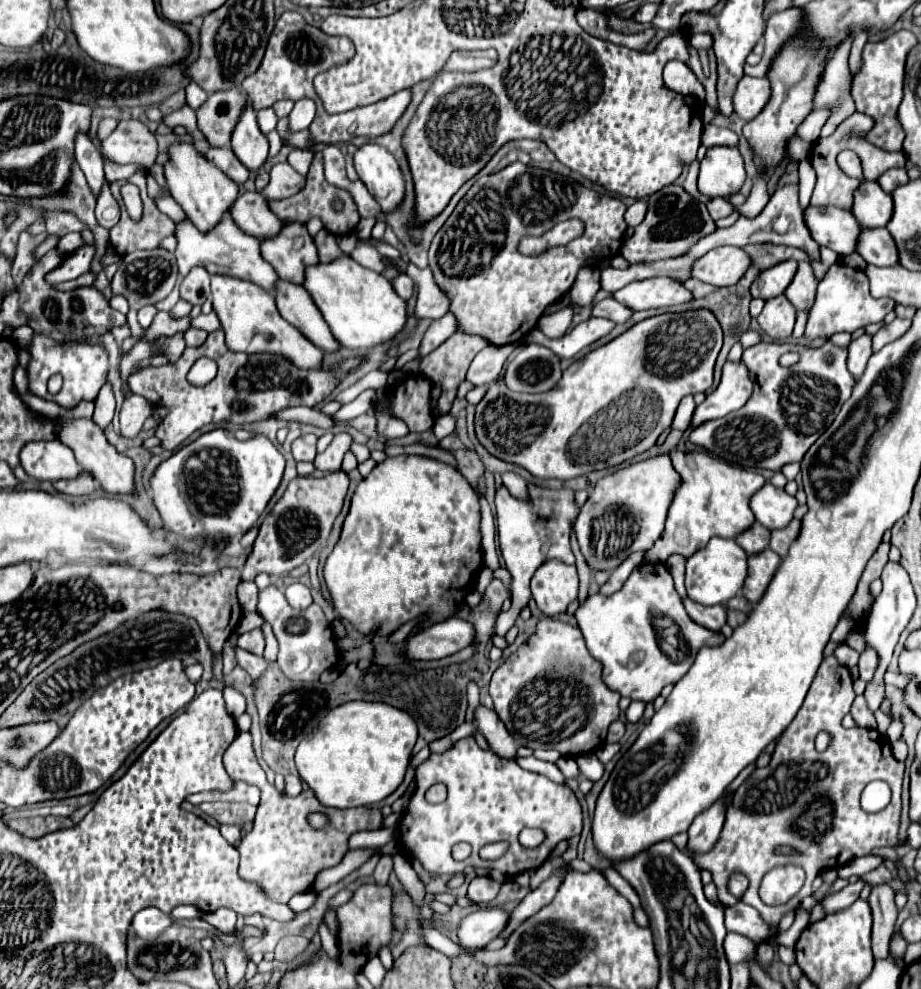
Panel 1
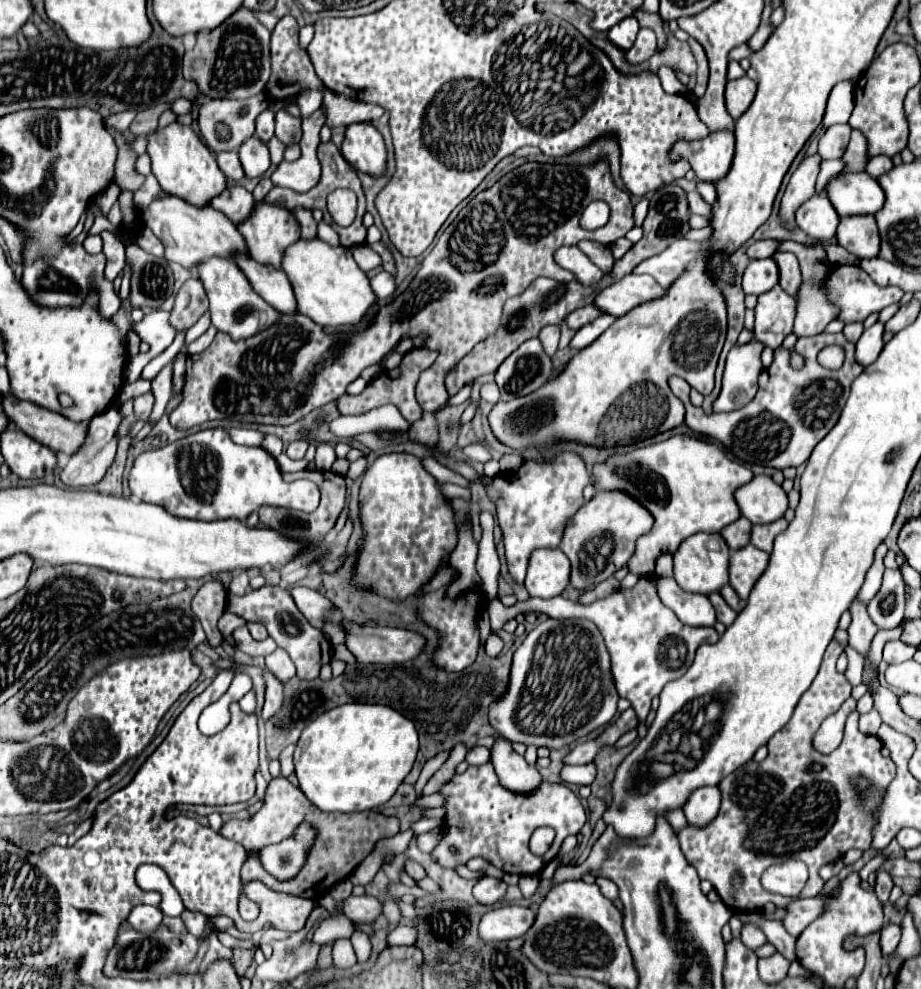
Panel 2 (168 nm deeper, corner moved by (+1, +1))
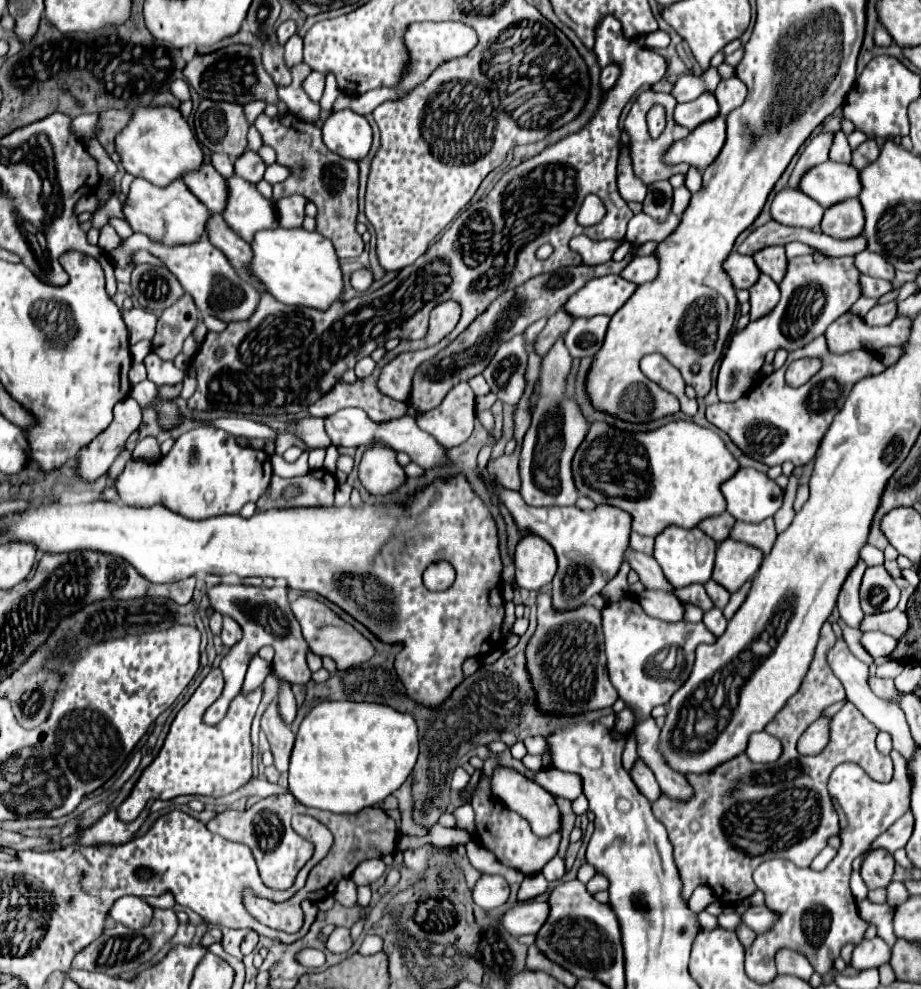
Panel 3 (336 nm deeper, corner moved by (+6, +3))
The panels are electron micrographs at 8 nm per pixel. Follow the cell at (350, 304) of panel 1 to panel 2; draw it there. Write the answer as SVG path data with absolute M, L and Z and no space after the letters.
M300 239L286 249L282 271L292 283L298 301L298 313L310 317L324 331L358 327L368 309L378 303L378 297L370 287L370 277L356 265L350 249L346 247L330 247L320 239Z

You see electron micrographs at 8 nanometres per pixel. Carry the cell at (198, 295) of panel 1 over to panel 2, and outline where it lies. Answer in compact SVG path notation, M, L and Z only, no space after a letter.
M190 277L176 293L176 303L170 321L176 327L176 331L182 331L192 327L206 309L208 309L208 297L204 285L200 283L198 277Z

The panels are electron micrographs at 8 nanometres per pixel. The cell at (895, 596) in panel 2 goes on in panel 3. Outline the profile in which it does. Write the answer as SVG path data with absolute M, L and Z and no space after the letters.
M883 565L867 567L861 581L859 597L865 615L891 611L899 603L899 587L895 585L893 577L885 571Z

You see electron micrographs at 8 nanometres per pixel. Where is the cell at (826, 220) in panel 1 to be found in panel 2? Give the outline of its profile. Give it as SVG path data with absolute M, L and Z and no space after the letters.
M814 195L796 211L796 223L812 241L830 241L836 237L840 215L826 195Z

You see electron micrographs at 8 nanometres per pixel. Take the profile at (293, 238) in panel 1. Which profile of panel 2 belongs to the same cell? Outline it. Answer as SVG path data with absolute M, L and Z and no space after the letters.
M258 203L244 223L238 225L238 231L244 239L248 239L250 257L258 263L272 263L272 267L280 269L280 259L292 243L300 239L300 225L292 211L274 205L274 203Z

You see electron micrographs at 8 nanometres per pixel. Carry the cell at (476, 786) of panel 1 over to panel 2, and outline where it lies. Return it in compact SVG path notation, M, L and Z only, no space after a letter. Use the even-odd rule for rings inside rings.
M490 761L478 767L470 765L462 775L454 775L448 783L444 783L438 793L444 797L446 815L436 827L442 837L430 855L440 867L446 869L456 869L472 857L482 857L504 873L536 875L536 871L556 857L564 837L578 835L586 823L582 801L564 783L544 781L536 791L532 791L532 795L516 795L514 791L500 787ZM542 825L552 827L556 831L556 839L552 847L538 857L528 849L528 839L532 831ZM452 845L458 847L458 855L450 853Z

